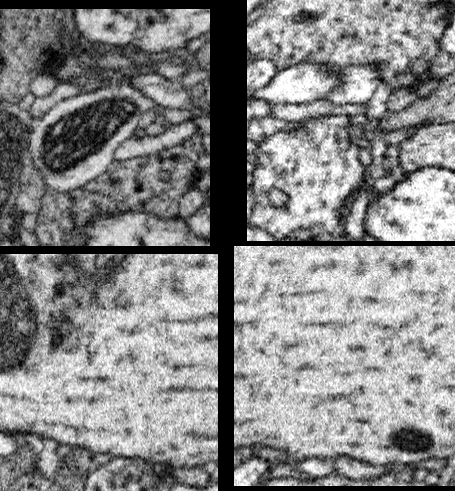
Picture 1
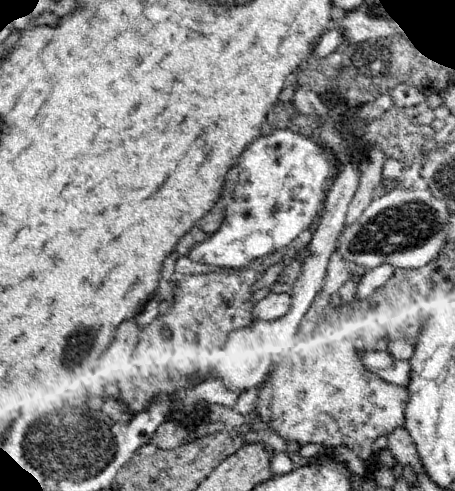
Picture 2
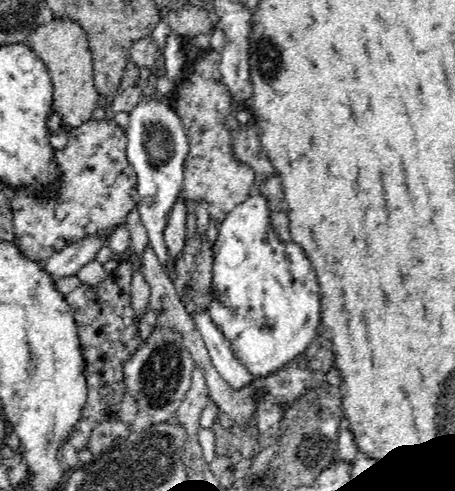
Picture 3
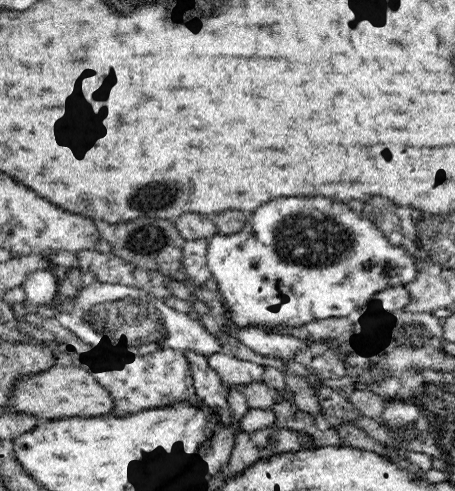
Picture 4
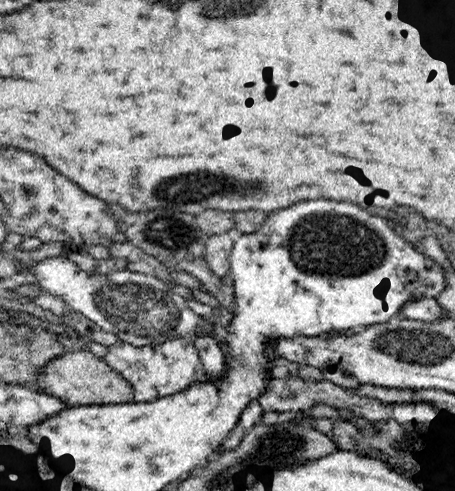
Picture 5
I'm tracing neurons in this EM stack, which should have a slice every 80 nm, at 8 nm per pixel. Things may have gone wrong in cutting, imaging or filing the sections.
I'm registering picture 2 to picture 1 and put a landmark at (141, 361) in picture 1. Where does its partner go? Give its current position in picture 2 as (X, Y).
(161, 101)

